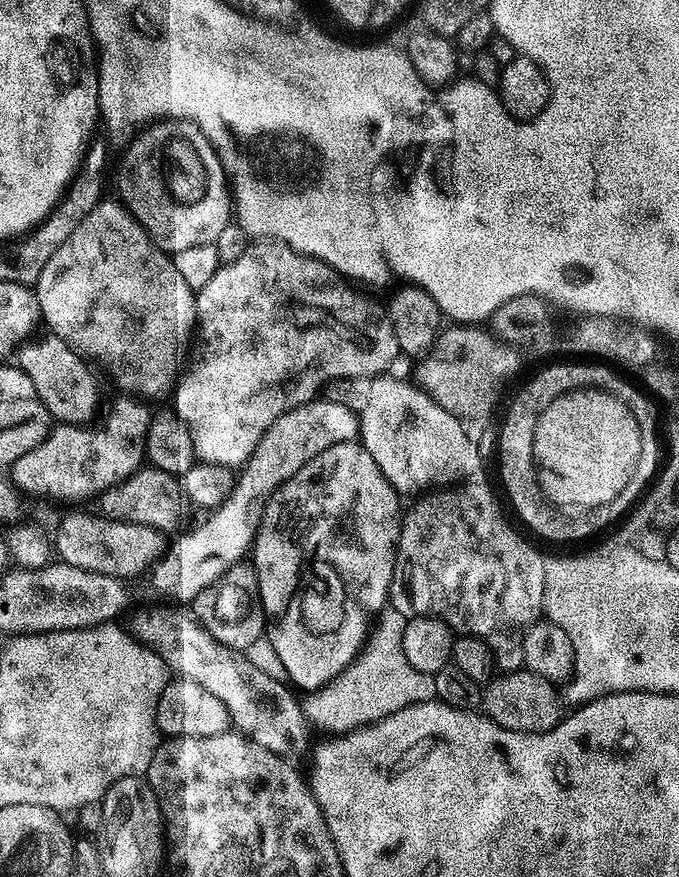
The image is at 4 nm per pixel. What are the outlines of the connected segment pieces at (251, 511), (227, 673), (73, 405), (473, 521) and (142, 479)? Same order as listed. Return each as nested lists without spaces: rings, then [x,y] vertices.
[[[317,398],[309,404],[303,404],[297,408],[292,408],[286,414],[282,414],[262,434],[258,446],[252,452],[252,457],[243,464],[236,476],[236,485],[232,487],[232,492],[220,504],[220,507],[211,513],[212,521],[204,524],[201,528],[196,528],[193,532],[185,531],[177,535],[176,540],[169,545],[163,558],[155,565],[151,571],[152,584],[164,596],[169,596],[172,602],[191,602],[196,599],[206,586],[210,586],[223,574],[230,566],[239,564],[249,555],[250,549],[255,541],[256,533],[260,530],[260,519],[264,513],[264,505],[272,497],[273,492],[286,483],[291,476],[298,474],[306,462],[310,462],[322,450],[326,450],[335,444],[347,444],[355,441],[360,435],[360,417],[357,416],[353,408],[347,408],[344,404],[339,404],[333,400]]]
[[[168,607],[172,608],[152,608],[149,612],[134,613],[131,635],[162,658],[169,673],[198,682],[211,694],[216,694],[229,711],[235,731],[241,736],[277,754],[307,749],[309,725],[301,701],[292,697],[287,685],[252,666],[243,651],[227,648],[215,640],[195,616],[180,609],[183,607]]]
[[[51,334],[45,337],[45,340],[40,340],[37,344],[29,343],[19,353],[20,371],[24,373],[36,399],[41,400],[46,406],[48,415],[53,421],[77,426],[91,425],[93,423],[91,420],[95,418],[96,411],[100,408],[100,388],[96,385],[97,373],[93,371],[88,361],[78,356],[73,348],[66,346],[62,338]]]
[[[476,482],[429,491],[417,499],[420,501],[409,512],[407,509],[403,513],[388,598],[390,606],[403,616],[432,616],[447,624],[453,633],[486,642],[501,673],[519,672],[524,668],[526,634],[544,612],[545,557],[539,556],[508,525],[495,494],[484,484],[472,483]]]
[[[141,466],[133,476],[126,478],[118,487],[105,492],[99,497],[99,504],[99,511],[109,519],[126,520],[131,524],[150,526],[161,534],[179,533],[185,527],[184,519],[188,516],[189,508],[179,479],[161,468],[151,466]]]

